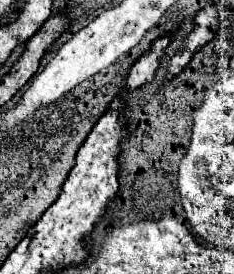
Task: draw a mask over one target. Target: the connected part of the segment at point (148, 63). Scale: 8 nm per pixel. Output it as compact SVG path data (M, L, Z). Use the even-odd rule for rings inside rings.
M171 35L157 39L151 45L151 51L147 55L143 55L139 61L135 61L135 65L131 67L131 71L127 75L127 89L137 89L155 75L159 59L165 53L165 49L169 47L169 41L171 41Z

